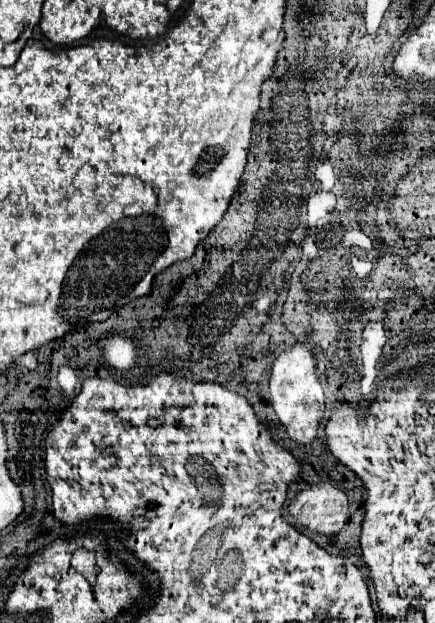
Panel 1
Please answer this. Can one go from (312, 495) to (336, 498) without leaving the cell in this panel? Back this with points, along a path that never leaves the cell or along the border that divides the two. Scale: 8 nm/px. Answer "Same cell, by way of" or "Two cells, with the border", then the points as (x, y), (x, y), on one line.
Same cell, by way of (324, 496)

